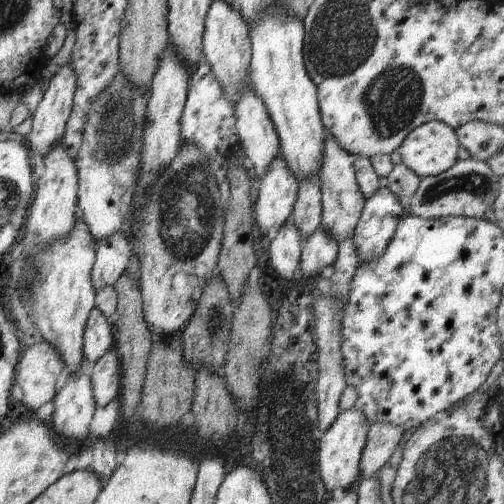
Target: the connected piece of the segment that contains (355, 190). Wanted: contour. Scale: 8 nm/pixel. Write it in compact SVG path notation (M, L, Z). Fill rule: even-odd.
M330 135L325 139L324 146L321 170L318 174L322 201L321 227L339 243L353 234L364 208L365 198L360 192L353 167L356 156L345 151Z

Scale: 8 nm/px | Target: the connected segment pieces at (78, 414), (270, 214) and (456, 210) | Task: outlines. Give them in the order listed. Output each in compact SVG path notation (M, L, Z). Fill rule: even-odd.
M84 360L54 398L52 429L60 438L82 440L89 432L96 410L90 380L92 364Z
M279 154L261 178L258 199L253 208L253 218L259 228L257 235L267 235L272 228L279 229L291 217L298 191L299 182Z
M471 158L459 160L439 175L421 178L418 190L409 202L407 213L423 219L444 217L484 219L484 212L495 203L499 180L500 177L488 166L487 162Z

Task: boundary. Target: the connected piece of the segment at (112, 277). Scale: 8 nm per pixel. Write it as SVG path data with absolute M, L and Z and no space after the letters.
M118 231L108 238L96 241L95 261L91 270L94 292L115 282L130 266L133 248L123 232Z

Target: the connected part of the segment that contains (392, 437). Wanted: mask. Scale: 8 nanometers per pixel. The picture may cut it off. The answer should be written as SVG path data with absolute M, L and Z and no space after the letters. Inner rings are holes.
M388 423L370 424L359 464L360 477L370 479L383 466L389 464L394 450L406 436L400 427Z

